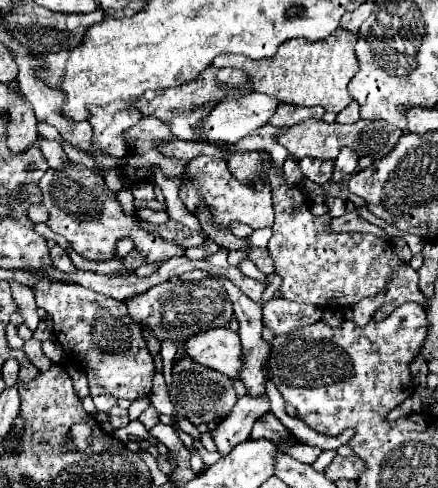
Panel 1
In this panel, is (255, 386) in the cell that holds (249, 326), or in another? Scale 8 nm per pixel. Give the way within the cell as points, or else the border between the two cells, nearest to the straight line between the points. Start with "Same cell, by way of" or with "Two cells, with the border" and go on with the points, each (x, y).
Same cell, by way of (252, 356)

